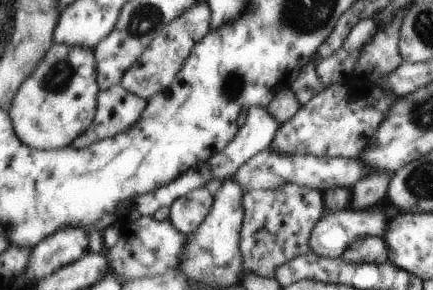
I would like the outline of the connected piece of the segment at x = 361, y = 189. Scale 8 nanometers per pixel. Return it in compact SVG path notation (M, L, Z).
M380 171L373 173L367 179L361 180L352 189L354 196L351 208L361 211L374 208L380 200L389 194L391 178L392 174L389 171Z

